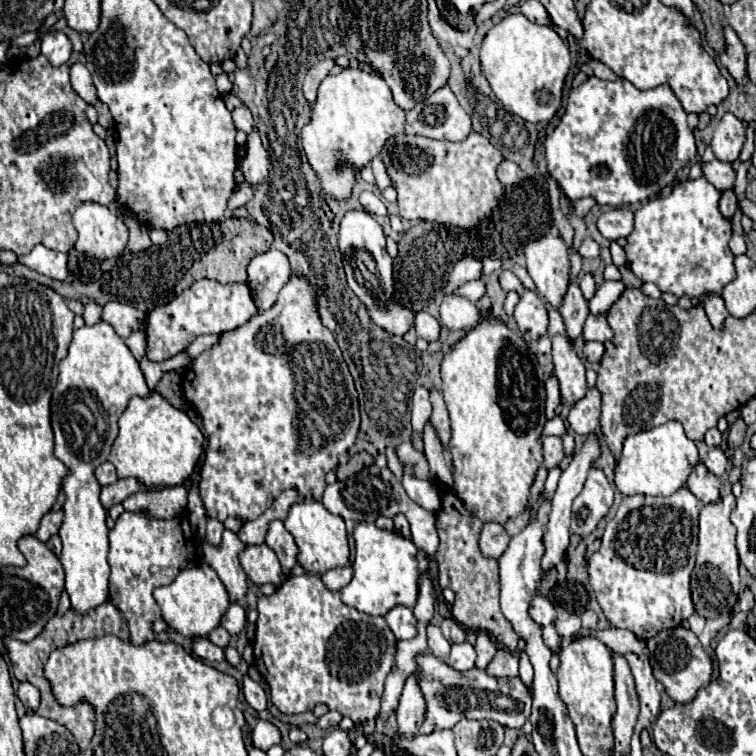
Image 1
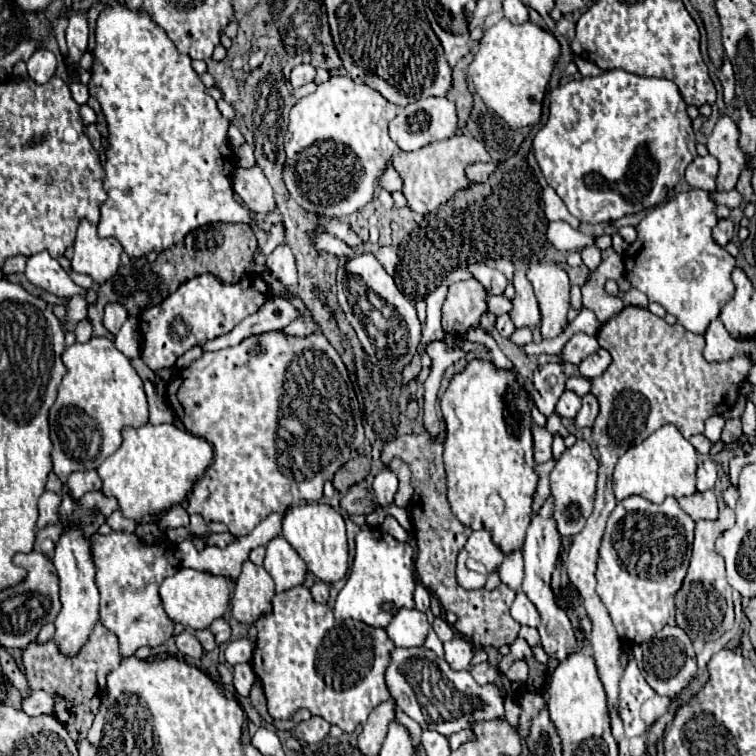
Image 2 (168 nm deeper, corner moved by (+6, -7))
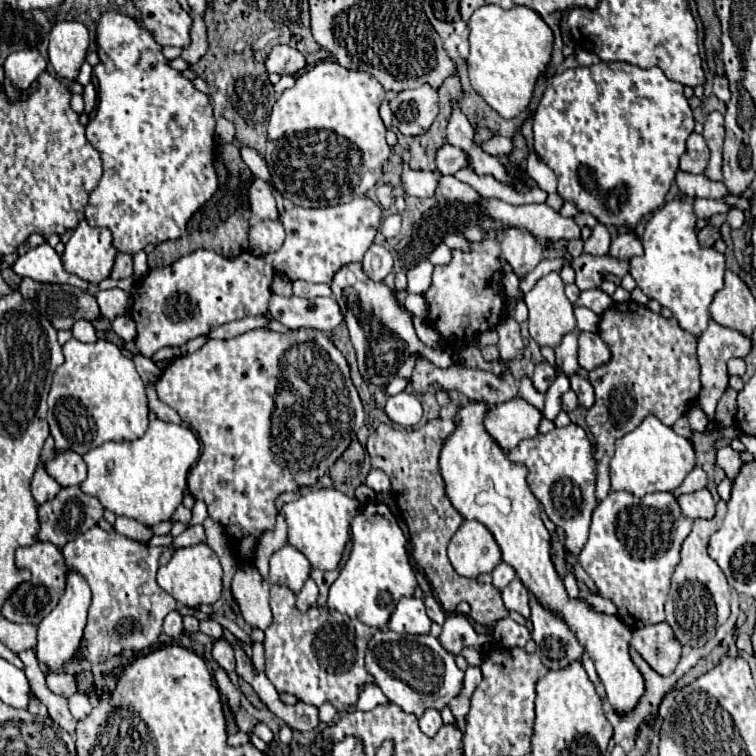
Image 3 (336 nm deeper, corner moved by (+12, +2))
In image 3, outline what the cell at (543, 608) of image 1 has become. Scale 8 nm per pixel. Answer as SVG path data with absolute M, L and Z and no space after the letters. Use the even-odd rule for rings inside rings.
M514 578L504 590L502 590L502 600L504 600L504 606L508 610L516 610L520 612L524 618L530 618L530 604L528 604L528 588L518 580Z

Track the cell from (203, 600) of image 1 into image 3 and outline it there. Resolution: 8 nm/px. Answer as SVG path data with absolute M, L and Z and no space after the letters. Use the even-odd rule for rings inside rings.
M194 544L188 548L178 548L172 560L158 570L158 584L170 596L174 596L184 606L214 604L222 594L222 566L216 552L208 544Z

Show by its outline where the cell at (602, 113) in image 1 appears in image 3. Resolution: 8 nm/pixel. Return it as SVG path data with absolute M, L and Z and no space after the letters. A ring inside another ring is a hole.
M600 62L594 66L578 66L574 70L566 70L562 74L552 76L546 82L544 96L542 96L538 110L536 110L536 116L534 116L534 150L536 150L538 158L544 160L558 176L558 194L564 200L572 202L580 212L592 214L604 226L636 228L648 214L652 214L656 208L660 208L664 204L664 198L670 190L670 184L674 182L674 176L678 172L678 158L684 154L686 138L692 134L692 130L694 130L694 118L692 118L692 110L688 106L688 100L684 96L682 84L668 80L660 68L646 68L644 70L644 68L626 64L626 62Z

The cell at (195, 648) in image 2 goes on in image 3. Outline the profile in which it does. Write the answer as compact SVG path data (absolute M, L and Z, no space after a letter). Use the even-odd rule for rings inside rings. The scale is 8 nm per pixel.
M172 610L166 618L164 618L164 634L172 636L172 638L180 638L184 632L184 626L182 626L182 616L178 610Z

